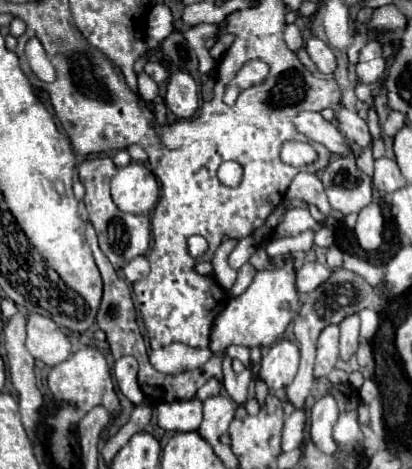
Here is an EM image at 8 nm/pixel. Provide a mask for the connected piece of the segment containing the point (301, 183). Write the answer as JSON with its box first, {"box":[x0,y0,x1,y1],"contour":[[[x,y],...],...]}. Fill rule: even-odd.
{"box":[286,173,330,213],"contour":[[[298,173],[288,191],[286,191],[286,197],[290,199],[290,195],[296,195],[298,199],[306,201],[306,203],[312,203],[316,205],[322,213],[330,213],[330,205],[328,205],[328,199],[326,199],[326,193],[324,193],[324,187],[322,187],[322,181],[318,179],[316,173]]]}

